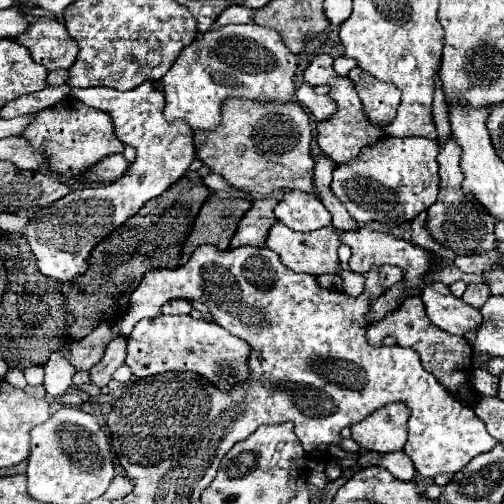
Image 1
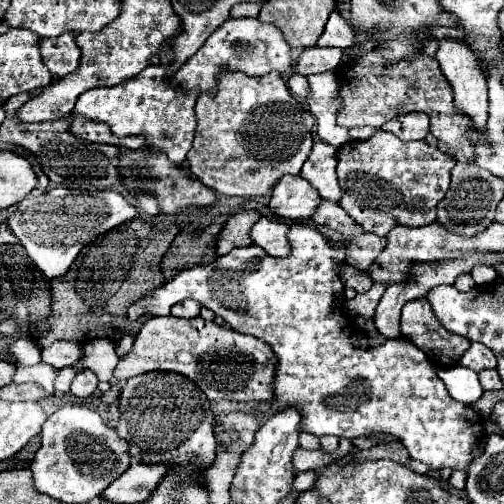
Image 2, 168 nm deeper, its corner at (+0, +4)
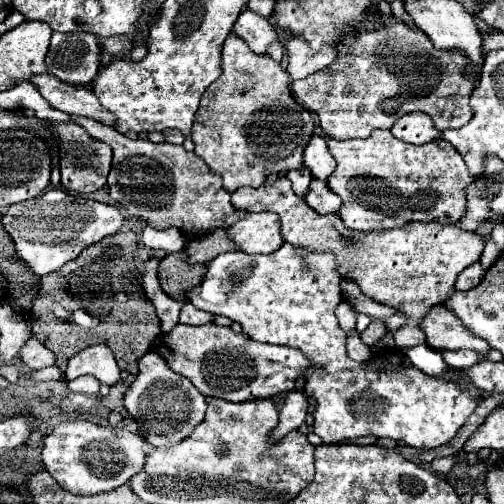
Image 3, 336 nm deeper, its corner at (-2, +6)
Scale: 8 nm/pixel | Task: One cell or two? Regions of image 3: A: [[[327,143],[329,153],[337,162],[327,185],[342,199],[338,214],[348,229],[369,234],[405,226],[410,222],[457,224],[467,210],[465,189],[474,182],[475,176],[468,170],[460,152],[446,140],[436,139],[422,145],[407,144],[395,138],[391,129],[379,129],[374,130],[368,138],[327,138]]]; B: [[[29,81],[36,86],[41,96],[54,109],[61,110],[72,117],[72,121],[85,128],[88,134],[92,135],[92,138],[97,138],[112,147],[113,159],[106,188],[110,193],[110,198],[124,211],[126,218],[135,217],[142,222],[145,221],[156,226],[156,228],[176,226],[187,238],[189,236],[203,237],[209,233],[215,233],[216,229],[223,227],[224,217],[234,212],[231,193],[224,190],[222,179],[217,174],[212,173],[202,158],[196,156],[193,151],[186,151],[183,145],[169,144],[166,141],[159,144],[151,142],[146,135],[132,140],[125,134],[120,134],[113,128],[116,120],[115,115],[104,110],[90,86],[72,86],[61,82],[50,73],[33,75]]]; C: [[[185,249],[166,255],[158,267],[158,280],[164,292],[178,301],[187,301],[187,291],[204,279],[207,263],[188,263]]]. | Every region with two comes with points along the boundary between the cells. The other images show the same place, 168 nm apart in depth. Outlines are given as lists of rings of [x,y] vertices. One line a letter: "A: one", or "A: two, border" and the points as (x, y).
A: one
B: two, border (73, 119), (76, 116), (86, 116), (112, 126)
C: one

